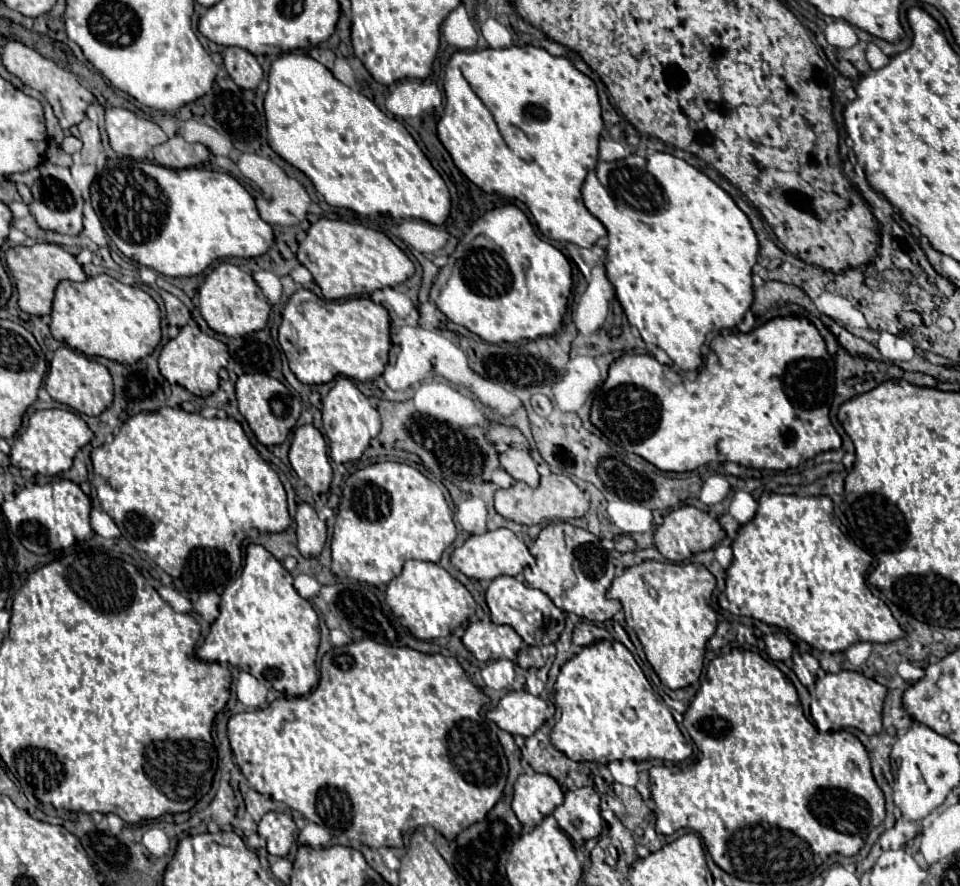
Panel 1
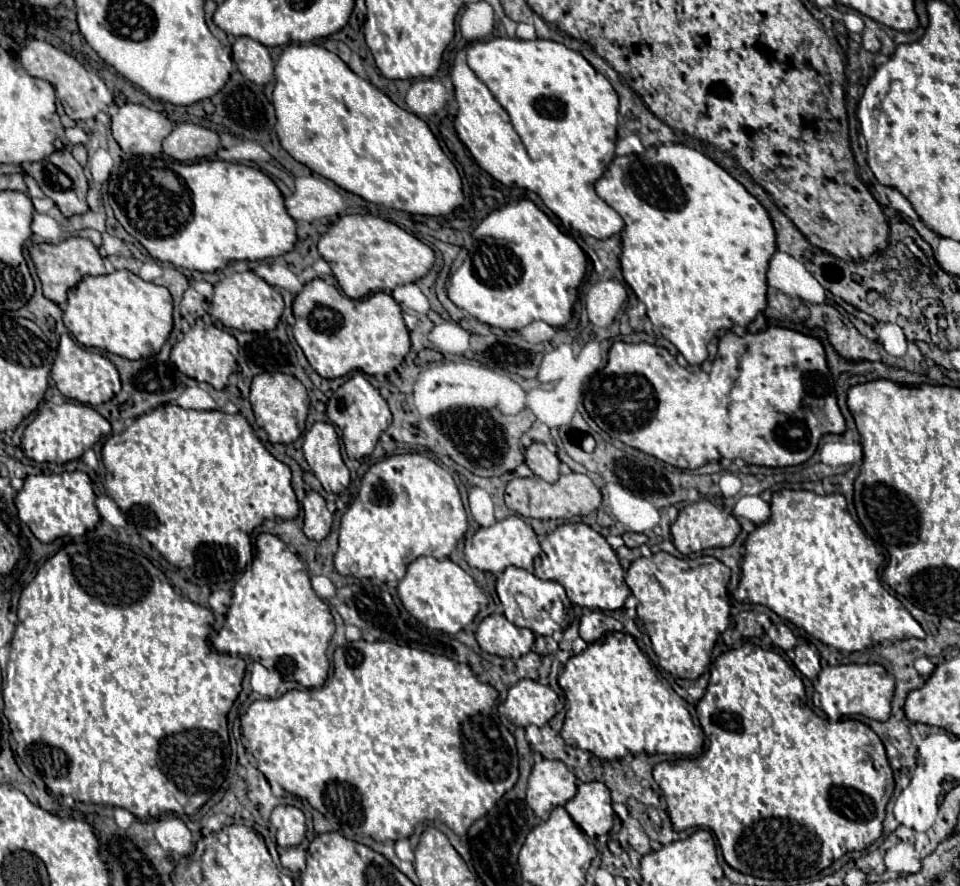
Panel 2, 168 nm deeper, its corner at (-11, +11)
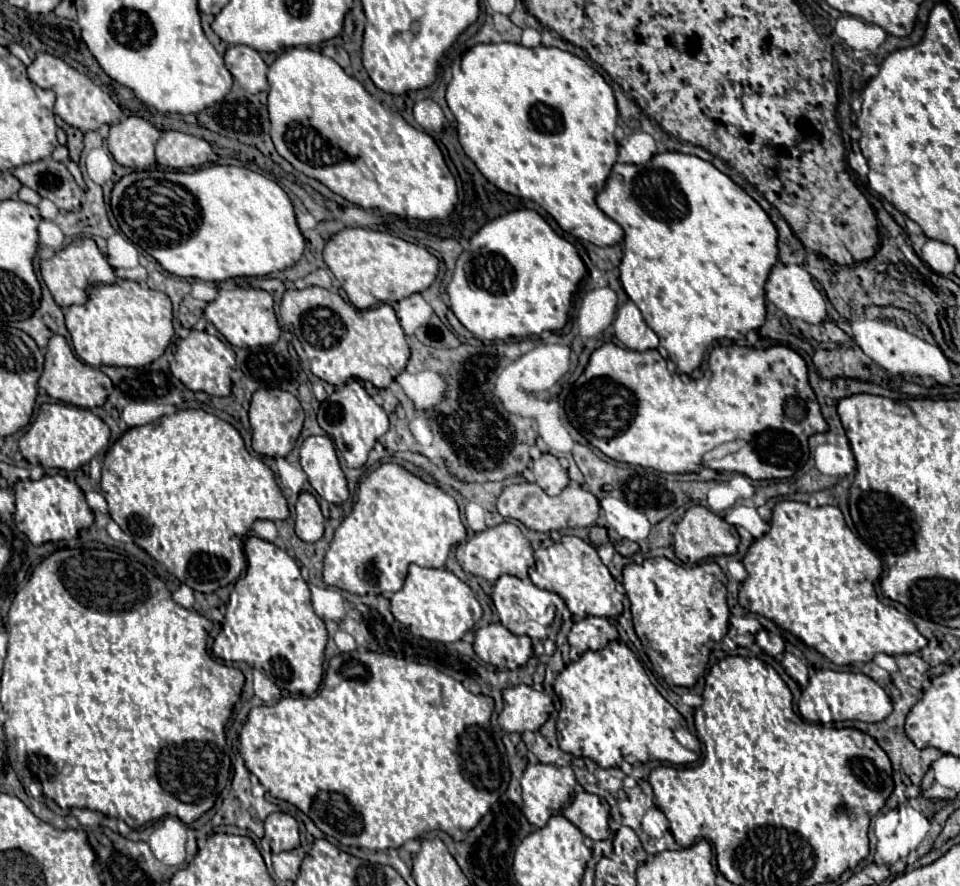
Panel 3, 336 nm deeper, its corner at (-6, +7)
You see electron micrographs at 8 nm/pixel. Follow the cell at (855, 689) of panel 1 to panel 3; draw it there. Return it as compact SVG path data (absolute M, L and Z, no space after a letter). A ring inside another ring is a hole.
M816 670L809 678L809 684L802 690L800 702L798 702L798 710L802 714L804 720L808 722L833 724L844 720L858 720L860 722L880 722L884 720L890 712L892 712L892 702L888 698L888 694L884 692L882 686L878 686L872 678L864 676L864 674L854 674L847 671L833 670Z

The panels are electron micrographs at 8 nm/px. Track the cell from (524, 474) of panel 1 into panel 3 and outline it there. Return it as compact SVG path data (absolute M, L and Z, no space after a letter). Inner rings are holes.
M542 454L540 460L534 462L532 466L536 484L548 494L548 496L558 496L570 482L568 472L560 466L558 458L552 454Z

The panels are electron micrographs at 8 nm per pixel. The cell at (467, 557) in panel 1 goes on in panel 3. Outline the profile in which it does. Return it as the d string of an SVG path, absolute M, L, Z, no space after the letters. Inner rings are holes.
M502 522L494 528L486 528L484 532L474 534L466 544L460 544L456 550L456 560L464 572L480 576L488 582L496 582L504 574L528 580L528 568L534 562L534 550L516 524Z

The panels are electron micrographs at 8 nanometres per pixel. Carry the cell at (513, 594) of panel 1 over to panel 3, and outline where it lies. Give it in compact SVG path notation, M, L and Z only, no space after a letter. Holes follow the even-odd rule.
M500 576L494 584L494 592L492 592L492 602L498 610L500 622L512 632L512 634L526 634L530 638L538 638L538 640L546 640L548 638L548 626L552 626L550 630L560 630L562 618L560 612L564 608L562 598L554 592L548 590L540 590L538 586L534 586L532 582L520 580L516 576Z

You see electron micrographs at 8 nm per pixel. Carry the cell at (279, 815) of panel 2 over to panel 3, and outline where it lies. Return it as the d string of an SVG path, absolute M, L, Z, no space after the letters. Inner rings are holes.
M274 812L264 822L264 838L270 842L274 854L284 850L294 850L300 846L298 838L298 822L284 812Z

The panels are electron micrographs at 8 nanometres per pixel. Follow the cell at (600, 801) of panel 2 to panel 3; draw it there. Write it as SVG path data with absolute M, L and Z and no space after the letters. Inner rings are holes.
M578 792L574 796L574 802L564 810L564 816L578 826L588 838L606 840L610 836L610 806L604 798L590 794L590 792Z

